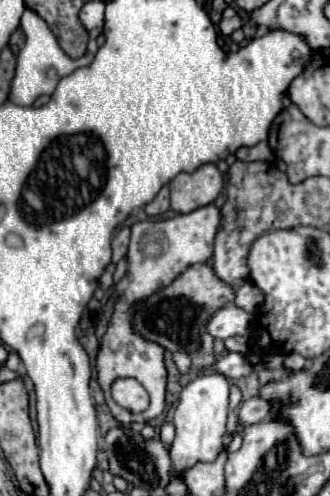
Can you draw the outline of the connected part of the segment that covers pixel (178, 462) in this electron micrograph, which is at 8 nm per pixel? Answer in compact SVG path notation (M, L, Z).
M214 372L206 378L196 378L188 382L180 392L180 402L174 414L176 438L170 446L170 458L176 472L196 464L196 462L212 462L222 450L222 436L226 432L226 416L228 416L228 392L230 380L222 372Z

